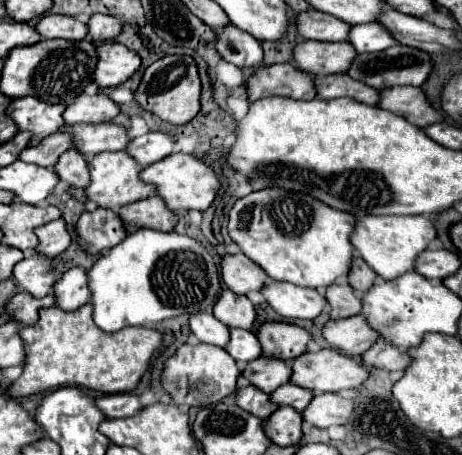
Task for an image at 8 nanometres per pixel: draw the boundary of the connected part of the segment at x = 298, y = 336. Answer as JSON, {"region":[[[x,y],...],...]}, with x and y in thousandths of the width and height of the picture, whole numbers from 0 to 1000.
{"region":[[[571,710],[558,723],[558,749],[567,758],[567,780],[636,793],[645,780],[667,776],[675,732],[632,710]]]}

